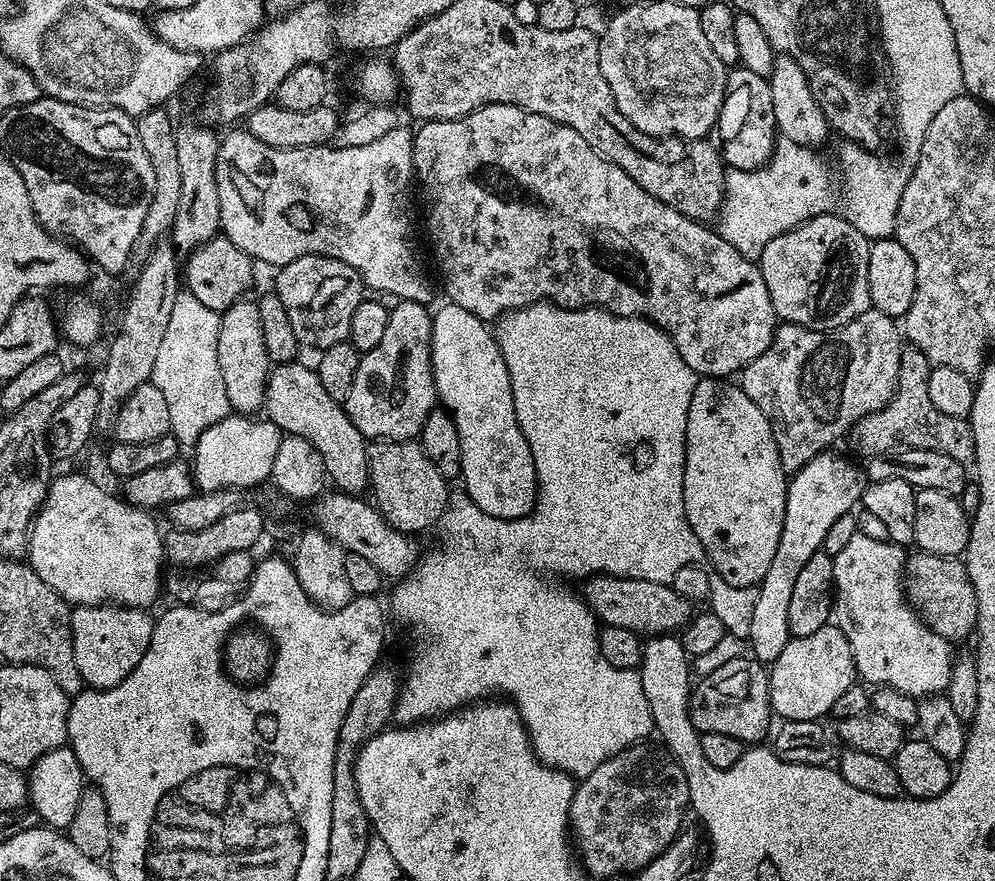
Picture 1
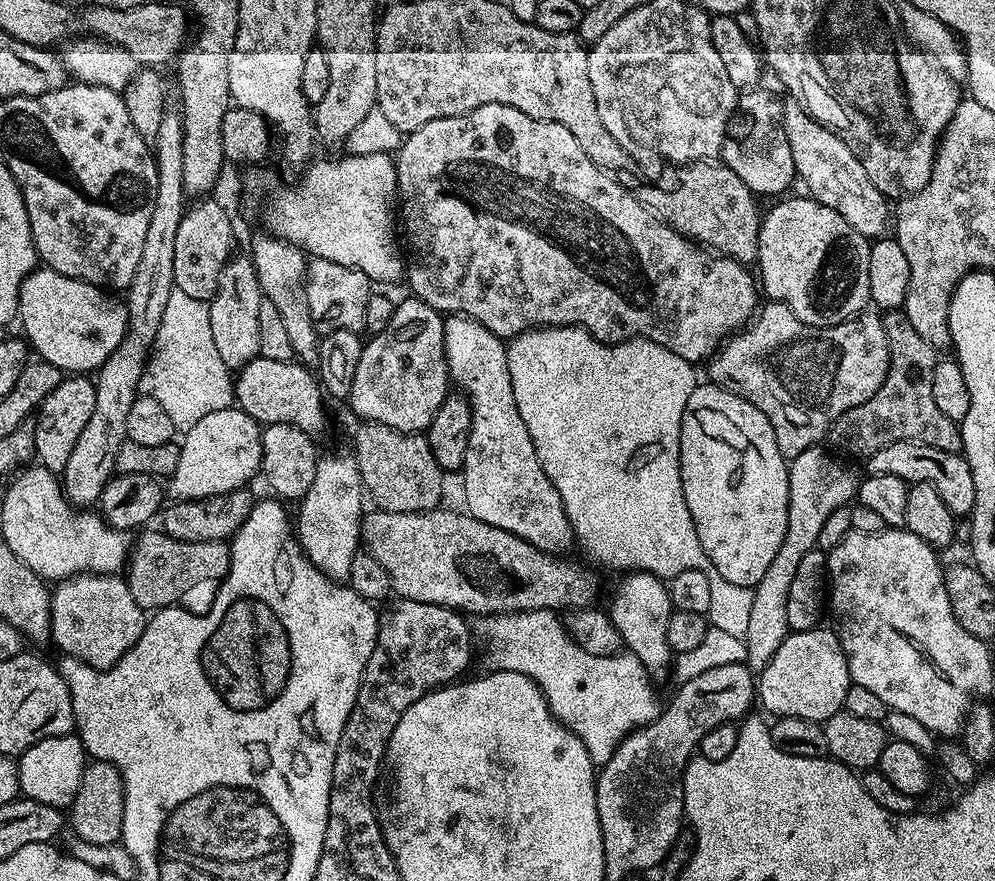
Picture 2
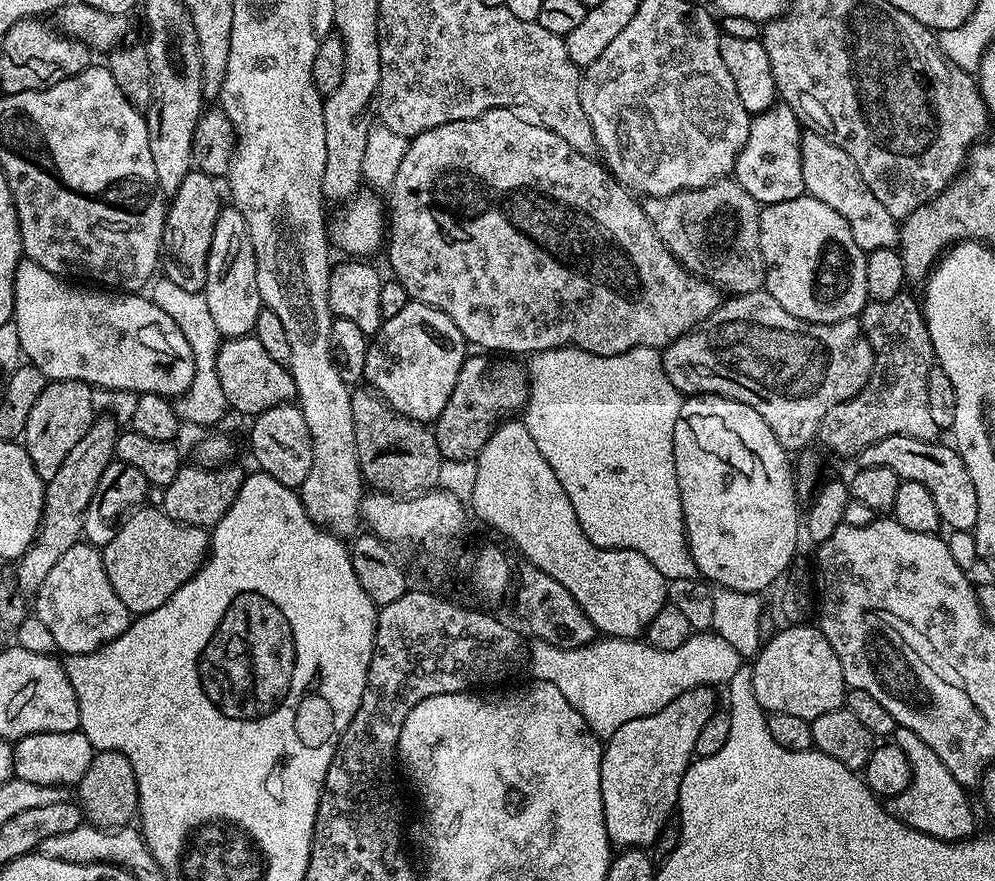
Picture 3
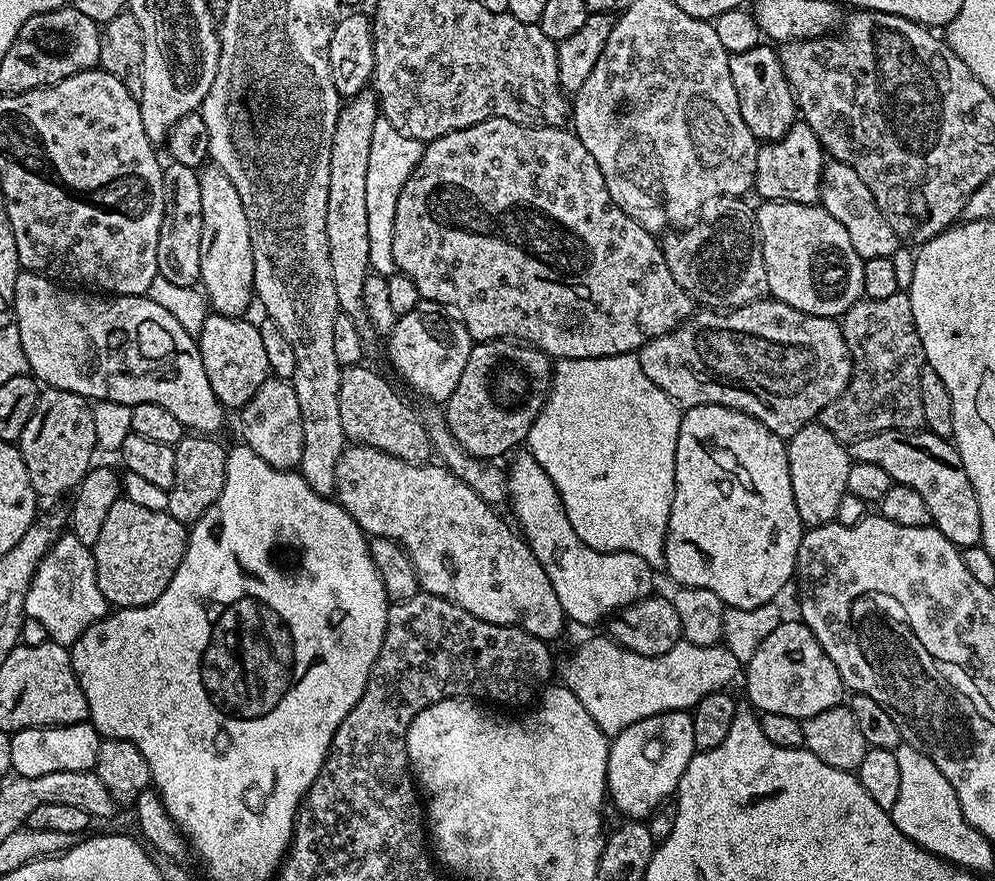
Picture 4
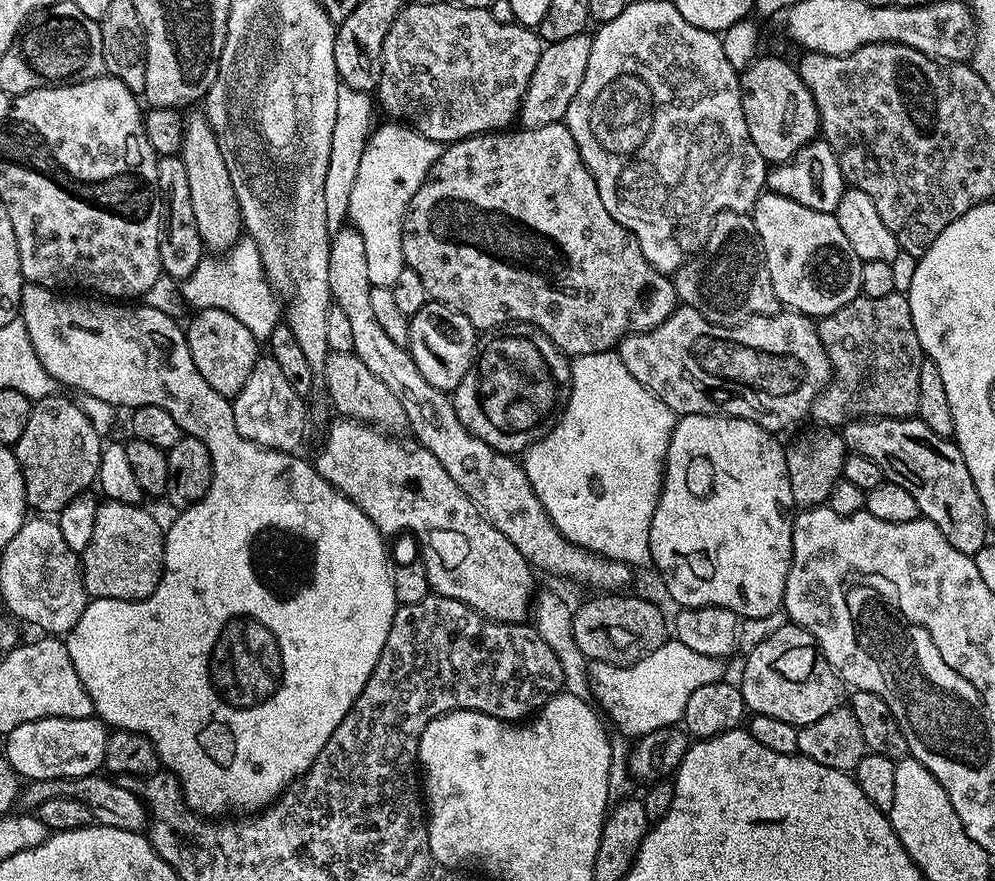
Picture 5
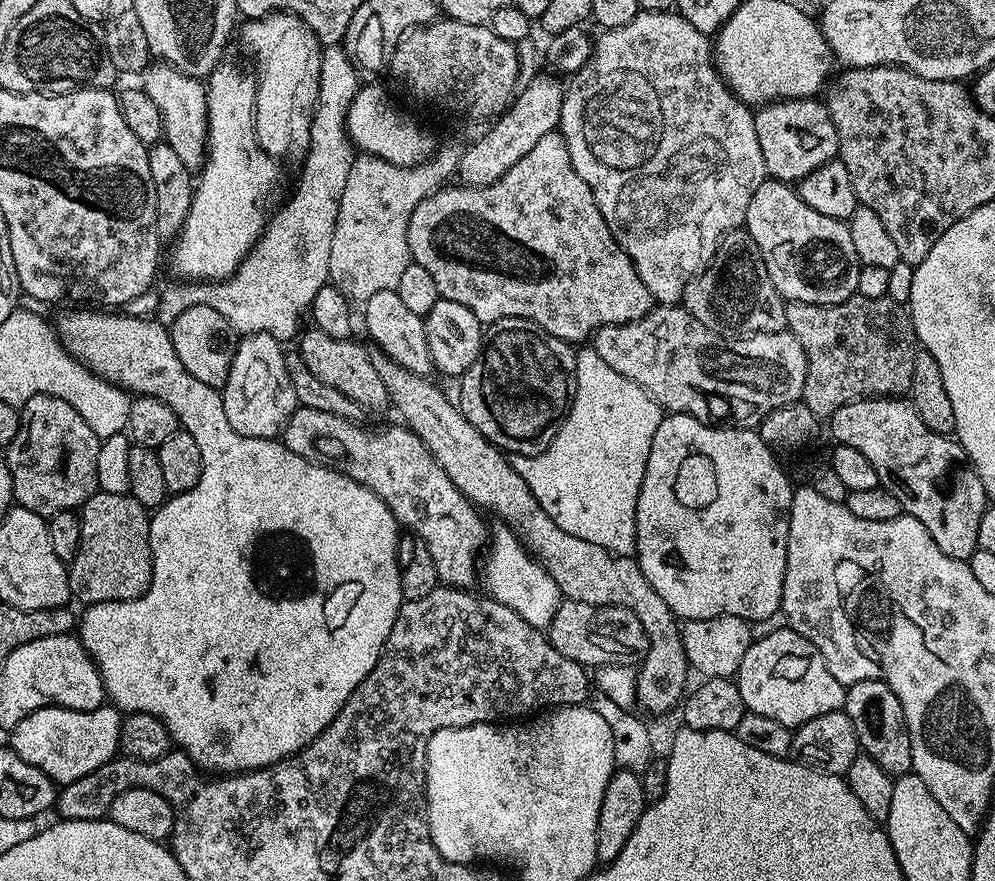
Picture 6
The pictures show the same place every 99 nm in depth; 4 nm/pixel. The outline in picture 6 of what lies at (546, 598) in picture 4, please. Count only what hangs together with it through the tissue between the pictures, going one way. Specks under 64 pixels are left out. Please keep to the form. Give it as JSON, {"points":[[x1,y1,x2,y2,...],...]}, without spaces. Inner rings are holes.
{"points":[[298,406,286,422,282,443,294,454,298,454,298,458,306,458,315,464,334,468,337,472,354,478,354,482,365,484,374,494,378,494,378,498,382,498,382,502,390,506,397,524,407,531,409,528,410,531,420,535,417,536,419,543,430,550,430,558,434,558,434,567,437,568,441,581,453,588,471,589,472,583,475,580,477,583,478,580,478,561,489,543,490,528,484,525,477,506,458,491,454,482,450,482,446,470,438,466,438,462,430,454,422,438,418,438,418,434,414,434,411,428,403,423,395,423,389,428,376,428,373,432,367,432,362,426,363,423,338,418,322,410,310,410]]}

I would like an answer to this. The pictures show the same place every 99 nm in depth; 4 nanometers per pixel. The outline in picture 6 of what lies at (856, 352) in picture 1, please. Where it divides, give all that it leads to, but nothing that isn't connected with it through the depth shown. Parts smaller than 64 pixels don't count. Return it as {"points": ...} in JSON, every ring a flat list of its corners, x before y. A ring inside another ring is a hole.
{"points":[[656,306,653,307,651,312,647,312,645,316,634,322,611,324,605,328,598,328,594,333,594,347,602,358,602,362,606,362,606,366,610,366,610,370,618,370,618,374,622,374,622,378,630,378,638,386,642,386,645,392,660,405,661,409,667,410,669,413,681,412,687,416,692,416,695,420,719,422,724,426,755,429,763,424,764,419,774,410,778,410,787,404,797,403,803,397,804,387,806,386,806,370,808,369,806,350,793,332,787,330,783,332,756,332,753,336,732,338,727,342,722,342,720,333,702,326,702,322,698,322,698,318,694,318,694,314,690,314,683,306]]}

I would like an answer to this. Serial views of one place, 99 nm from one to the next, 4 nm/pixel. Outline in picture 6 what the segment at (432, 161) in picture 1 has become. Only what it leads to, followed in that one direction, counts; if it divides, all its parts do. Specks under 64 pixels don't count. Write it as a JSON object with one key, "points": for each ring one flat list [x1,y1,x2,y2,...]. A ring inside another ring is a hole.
{"points":[[558,130,546,134,546,138,541,138,534,145,534,150,530,150,530,154,525,154,521,160,514,162,514,166,510,166,510,170,506,170,506,174,502,174,498,182,481,188,473,188,470,184,456,182,451,186,439,188,438,191,427,196,410,216,408,245,412,263,423,266,434,277,440,298,466,306,466,310,470,310,470,314,474,314,474,318,478,318,484,326,498,322,502,318,522,318,542,326,542,330,554,334,554,338,564,340,573,346,580,346,587,341,584,340,587,336,589,339,595,333,596,329,605,328,611,324,634,322,645,316,647,312,651,312,654,307,650,290,646,290,646,282,638,278,638,270,634,262,616,245,616,240,610,234,610,226,606,226,606,218,602,218,598,210,598,202,594,202,594,194,590,186,586,186,586,182,582,182,582,178,578,175,578,170,574,170,574,162,570,162,570,150,566,146,566,138]]}

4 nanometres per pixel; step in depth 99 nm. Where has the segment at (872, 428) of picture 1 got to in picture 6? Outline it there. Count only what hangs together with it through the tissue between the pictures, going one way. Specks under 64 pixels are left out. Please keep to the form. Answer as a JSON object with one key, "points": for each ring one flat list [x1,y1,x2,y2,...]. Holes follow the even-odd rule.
{"points":[[859,294,846,298,837,304,807,304,806,302,794,300,786,307,786,318,788,319,787,331,793,332,806,350,808,369,806,370,806,386,804,387,802,402,817,418,831,418,842,406,846,406,855,400,867,400,870,396,903,397,905,394,910,393,910,382,914,382,914,358,918,351,918,341,916,332,912,329,911,315,906,311,903,303,892,300,888,295,882,298,866,298]]}

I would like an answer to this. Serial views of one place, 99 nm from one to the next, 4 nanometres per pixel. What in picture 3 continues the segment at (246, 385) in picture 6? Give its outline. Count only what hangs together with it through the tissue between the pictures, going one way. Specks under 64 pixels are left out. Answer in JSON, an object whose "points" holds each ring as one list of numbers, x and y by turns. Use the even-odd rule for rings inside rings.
{"points":[[295,403,279,404,255,417,252,424,252,456,256,459,255,467,278,478,282,486,299,489,310,474,310,462,314,462,314,450,310,438,310,426]]}

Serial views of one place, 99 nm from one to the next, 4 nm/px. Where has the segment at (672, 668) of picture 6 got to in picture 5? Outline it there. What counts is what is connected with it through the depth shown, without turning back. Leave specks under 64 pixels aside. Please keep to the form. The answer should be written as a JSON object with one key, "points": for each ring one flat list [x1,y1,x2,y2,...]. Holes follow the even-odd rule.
{"points":[[345,226,331,237,328,249,332,302,347,315,354,337,354,352,394,393,394,398,402,402,408,428,417,442,430,450,434,458,438,458,442,470,446,470,446,474,450,474,454,482,458,482,466,498,474,502,474,506,487,518,490,526,494,526,494,530,502,530,502,534,506,534,506,538,510,538,511,544,518,549,518,554,522,554,522,558,526,558,526,562,537,573,549,572,552,576,561,576,564,580,596,588,592,590,600,594,623,593,627,589,624,587,632,580,633,565,606,560,603,556,588,551,587,547,565,538,546,514,530,478,526,478,523,463,509,453,494,450,494,446,470,434,470,430,466,430,466,426,458,422,451,395,430,386,430,382,422,378,418,366,414,366,414,358,408,353,407,347,388,337,370,303,373,286,367,272,366,246,362,242,362,234,358,234,351,226]]}

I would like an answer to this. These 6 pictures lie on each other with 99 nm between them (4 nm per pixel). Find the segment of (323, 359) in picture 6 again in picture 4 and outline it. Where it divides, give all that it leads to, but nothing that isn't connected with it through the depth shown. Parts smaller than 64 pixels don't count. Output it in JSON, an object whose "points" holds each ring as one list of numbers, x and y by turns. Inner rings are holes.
{"points":[[363,363,345,367,338,386,338,410,342,413,342,430,352,444,365,444,374,450,402,458,408,464,423,464,433,455,432,443,424,429,419,411,415,412,384,376]]}

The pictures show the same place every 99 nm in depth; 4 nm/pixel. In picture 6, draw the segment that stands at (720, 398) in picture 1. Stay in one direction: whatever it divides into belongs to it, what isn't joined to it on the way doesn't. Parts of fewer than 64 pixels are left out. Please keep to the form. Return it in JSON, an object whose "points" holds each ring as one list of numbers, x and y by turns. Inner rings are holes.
{"points":[[681,412,665,415,658,430,654,430,654,442,650,442,650,458,646,458,646,474,642,478,642,490,638,494,636,507,636,550,634,559,640,565,646,582,658,590,662,602,681,621,737,616,749,622,770,618,770,614,781,611,782,586,786,578,786,546,788,545,788,507,792,501,794,484,788,481,782,465,776,461,777,453,768,447,759,431,735,426,713,426,703,420,695,420]]}

